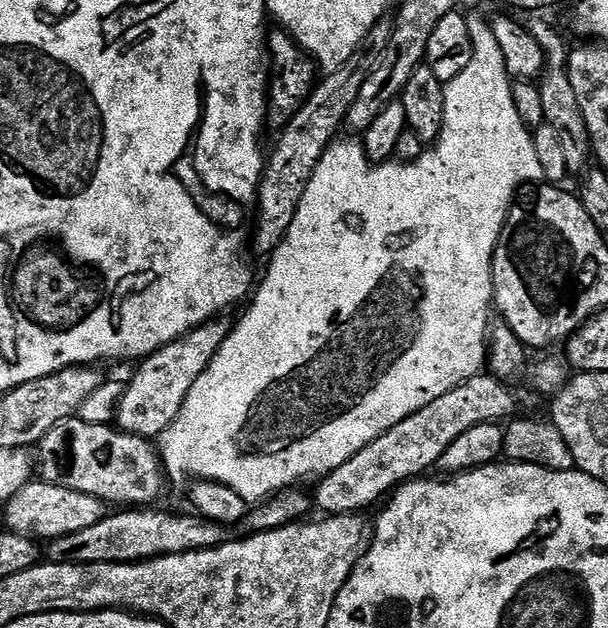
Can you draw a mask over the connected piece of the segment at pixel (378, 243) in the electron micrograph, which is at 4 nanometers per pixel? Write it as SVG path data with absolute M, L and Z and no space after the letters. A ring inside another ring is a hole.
M472 16L468 18L468 27L472 37L470 64L466 64L466 68L462 68L462 72L458 72L458 76L445 85L442 132L434 145L425 149L421 158L413 162L389 161L386 166L388 174L384 174L385 167L372 163L366 156L363 141L336 140L322 156L318 168L314 168L314 176L310 176L302 204L298 204L298 212L294 215L294 224L290 224L290 232L286 232L280 247L271 254L269 262L272 263L264 279L261 282L259 279L247 303L248 311L241 316L240 323L237 321L233 325L222 348L218 348L214 360L210 360L206 372L194 380L194 388L190 388L190 396L186 396L182 410L158 439L162 469L171 481L173 478L180 482L185 474L188 480L221 482L234 488L234 492L238 492L238 496L249 504L263 504L272 495L295 487L296 478L315 479L346 464L350 456L362 452L366 444L390 432L394 424L402 424L406 416L414 416L414 412L426 408L426 404L438 400L438 396L446 396L446 392L485 369L490 333L488 317L494 314L492 254L496 251L504 222L517 197L516 189L523 182L543 183L544 177L538 155L534 152L533 131L522 124L522 116L518 116L518 108L514 108L512 82L491 25Z

